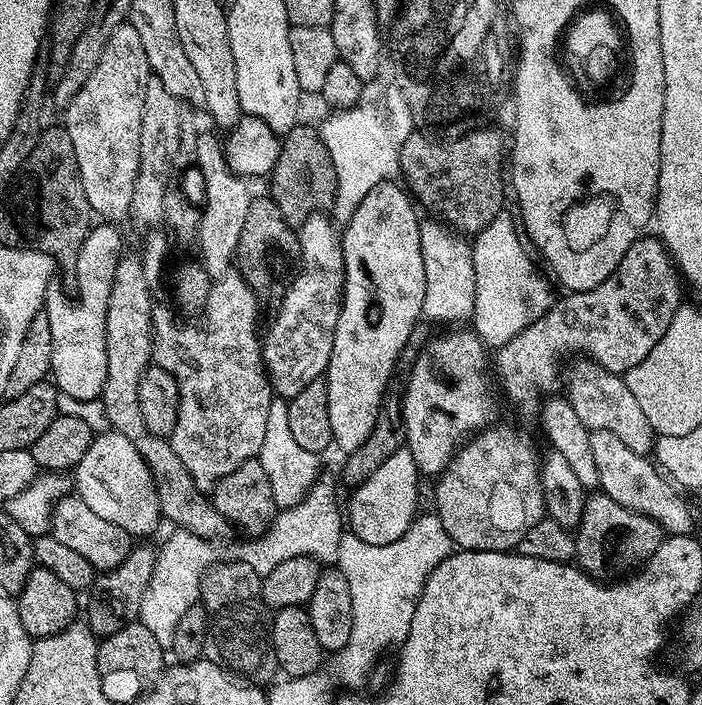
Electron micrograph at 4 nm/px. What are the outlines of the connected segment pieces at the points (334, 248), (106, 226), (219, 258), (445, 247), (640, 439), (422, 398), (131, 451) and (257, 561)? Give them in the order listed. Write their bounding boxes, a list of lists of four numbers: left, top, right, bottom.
[[262,212,344,398],[43,222,124,400],[196,131,253,278],[420,218,476,322],[566,358,654,456],[400,330,496,477],[74,430,162,538],[239,467,346,576]]

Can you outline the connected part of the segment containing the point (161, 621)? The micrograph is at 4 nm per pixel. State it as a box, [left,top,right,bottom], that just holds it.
[138,530,218,650]

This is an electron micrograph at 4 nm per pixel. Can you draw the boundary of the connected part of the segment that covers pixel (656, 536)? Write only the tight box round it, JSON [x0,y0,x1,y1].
[574,490,666,582]

